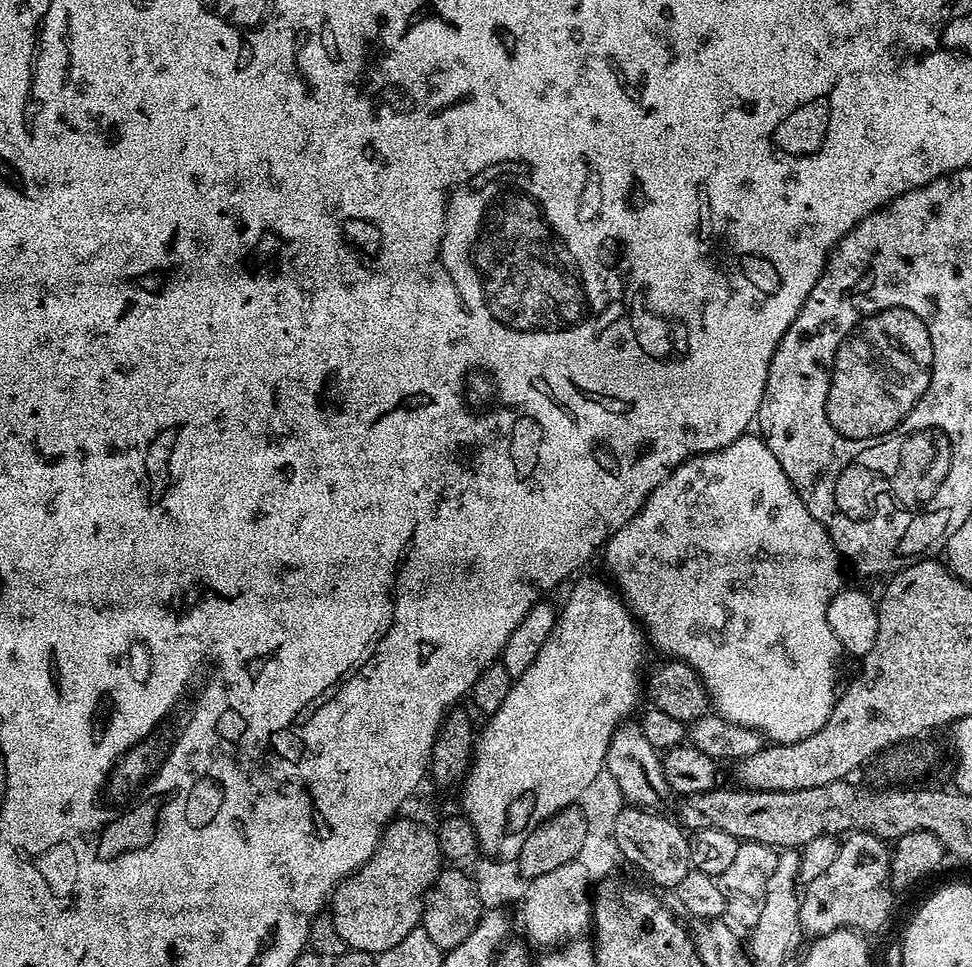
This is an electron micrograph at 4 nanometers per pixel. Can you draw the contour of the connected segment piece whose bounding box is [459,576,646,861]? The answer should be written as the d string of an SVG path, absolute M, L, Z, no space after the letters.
M584 576L573 586L572 593L569 594L568 601L564 604L564 609L562 607L559 609L554 630L550 630L550 638L546 638L542 650L538 650L538 658L534 658L534 662L530 662L526 674L513 679L510 694L506 694L506 702L502 702L502 706L498 706L498 710L487 717L488 725L484 729L482 727L479 729L476 747L472 753L472 767L464 777L459 792L461 791L460 804L464 807L461 808L463 815L472 821L476 830L479 851L489 857L499 858L501 861L515 861L522 844L535 827L546 822L552 815L558 814L563 808L575 805L579 801L583 791L598 775L598 772L605 769L606 750L610 746L610 738L614 734L614 730L631 717L628 715L635 710L640 696L642 700L640 667L644 664L646 636L641 625L628 611L628 605L624 603L620 593L607 579L604 580L599 580L596 576Z

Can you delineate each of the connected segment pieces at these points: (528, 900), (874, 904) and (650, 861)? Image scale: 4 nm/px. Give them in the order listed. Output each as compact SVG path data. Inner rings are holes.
M577 859L558 866L556 870L530 880L528 893L522 901L524 907L524 926L536 944L562 946L569 940L577 939L592 918L593 889L586 868Z
M849 831L843 843L841 843L838 850L838 858L834 858L834 863L828 867L826 874L822 874L818 878L814 878L814 882L806 885L802 892L802 899L800 902L800 927L806 933L809 932L809 937L815 938L817 936L825 936L839 928L851 928L861 934L869 934L868 932L876 932L888 920L888 915L892 912L892 892L890 887L892 884L892 853L890 851L889 841L884 840L882 837L876 835L874 832L869 831Z
M622 807L618 812L615 835L624 844L628 843L644 859L644 864L652 875L651 883L657 889L675 890L678 882L682 882L682 878L686 878L686 874L692 868L690 836L675 819L667 820L666 817L659 816L660 814L659 811L646 808Z

